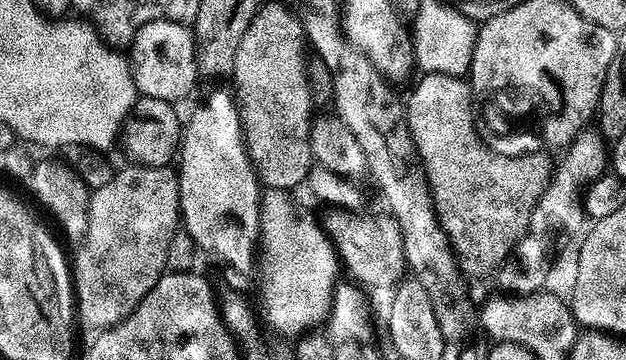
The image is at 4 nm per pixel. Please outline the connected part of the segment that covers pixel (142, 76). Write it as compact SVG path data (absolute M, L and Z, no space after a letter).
M163 19L148 21L132 34L126 51L128 71L139 96L176 103L179 97L187 95L196 67L195 44L189 26Z

